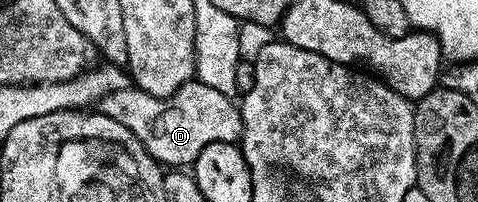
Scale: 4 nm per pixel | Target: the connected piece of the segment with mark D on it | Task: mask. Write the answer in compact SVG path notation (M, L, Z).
M198 79L187 81L172 97L154 97L134 87L113 91L98 102L97 109L109 115L109 119L125 123L125 127L141 139L152 159L163 167L194 166L197 155L201 155L209 143L238 142L243 135L240 106L214 87L205 87Z

